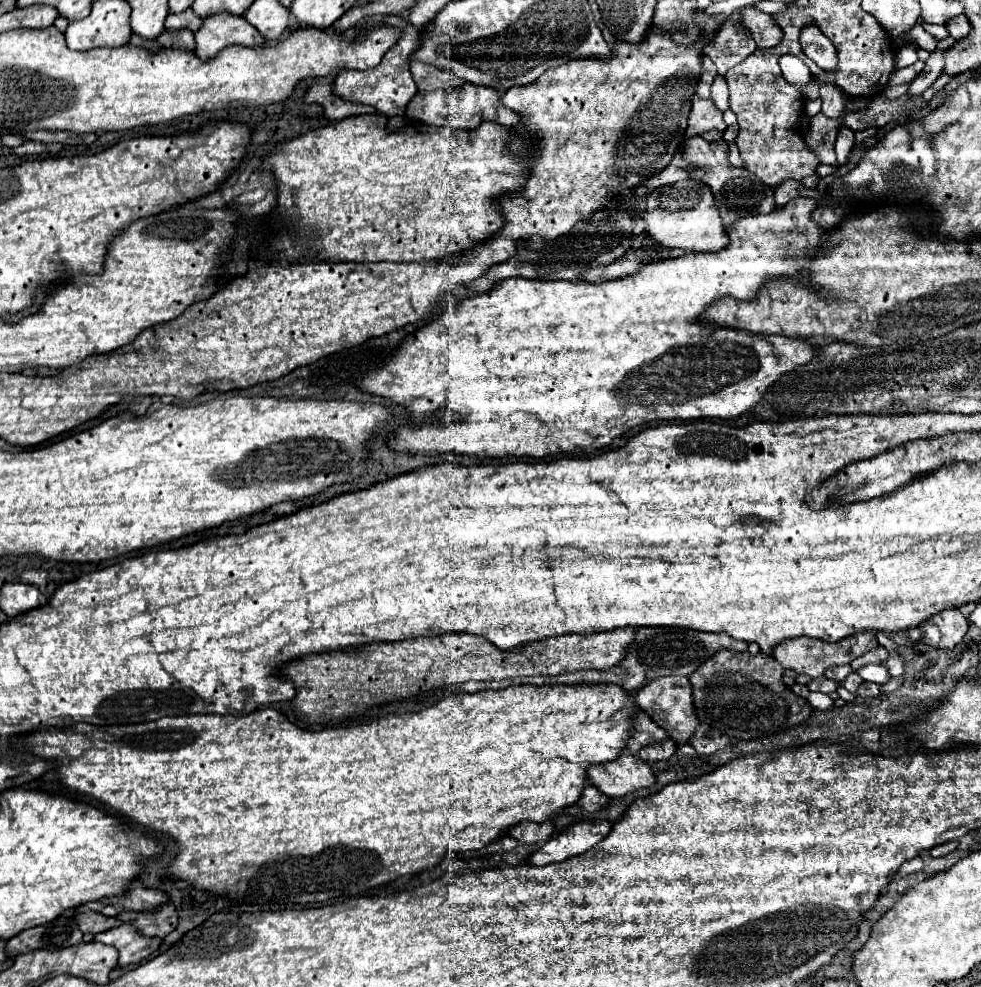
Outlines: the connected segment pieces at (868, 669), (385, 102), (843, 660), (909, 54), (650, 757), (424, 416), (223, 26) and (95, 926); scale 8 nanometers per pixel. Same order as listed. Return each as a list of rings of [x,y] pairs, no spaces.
[[[866,665],[866,667],[858,669],[856,673],[858,673],[864,681],[872,681],[872,683],[878,683],[878,685],[882,685],[882,683],[886,683],[886,681],[890,679],[888,669],[886,669],[884,665]]]
[[[388,15],[384,21],[380,23],[386,23],[386,25],[392,25],[392,27],[400,27],[404,29],[400,41],[382,57],[382,63],[374,69],[366,69],[366,71],[352,71],[352,69],[344,69],[336,75],[336,83],[334,83],[334,93],[338,97],[342,97],[344,101],[352,101],[352,103],[362,103],[362,105],[370,105],[374,107],[378,113],[384,113],[388,117],[402,117],[404,111],[406,111],[406,105],[408,101],[416,95],[416,83],[410,75],[410,53],[414,49],[418,49],[418,43],[420,43],[420,31],[416,27],[412,27],[406,19],[398,17],[398,15]]]
[[[858,635],[858,639],[846,639],[846,643],[826,643],[826,641],[812,639],[812,637],[798,637],[798,639],[792,639],[792,641],[788,639],[786,643],[780,643],[774,649],[772,657],[784,669],[790,669],[790,671],[796,671],[796,673],[806,673],[812,679],[816,679],[816,677],[822,677],[826,669],[830,669],[834,665],[848,665],[852,659],[868,653],[876,645],[878,645],[876,635]]]
[[[904,45],[904,47],[898,47],[896,53],[894,53],[894,67],[908,67],[912,63],[918,61],[918,51],[910,45]]]
[[[666,739],[666,741],[658,741],[650,747],[644,747],[638,755],[640,759],[644,759],[646,763],[656,763],[656,761],[664,761],[664,759],[670,759],[676,751],[676,745],[672,739]]]
[[[794,199],[784,209],[774,211],[770,215],[756,215],[750,219],[740,219],[734,227],[728,229],[730,245],[718,253],[712,255],[682,255],[676,259],[668,259],[662,263],[646,265],[636,275],[606,281],[598,285],[590,283],[570,283],[570,281],[538,281],[538,279],[522,279],[522,277],[510,277],[502,279],[498,285],[494,285],[488,293],[476,295],[472,299],[464,299],[458,305],[450,307],[440,313],[438,319],[430,321],[422,329],[410,333],[400,347],[390,355],[390,361],[382,363],[378,369],[370,371],[364,379],[358,381],[360,391],[370,395],[380,395],[386,399],[392,399],[394,403],[408,409],[410,425],[398,427],[394,431],[394,439],[388,441],[388,447],[392,451],[400,453],[428,453],[428,451],[444,451],[444,453],[456,453],[456,455],[468,455],[468,457],[504,457],[504,455],[528,455],[528,457],[546,457],[556,453],[592,453],[596,449],[602,449],[612,443],[614,437],[628,435],[634,427],[654,421],[692,421],[692,419],[736,419],[744,411],[748,411],[754,403],[758,403],[770,383],[780,379],[784,373],[792,371],[798,365],[808,363],[812,357],[818,357],[818,351],[800,341],[798,347],[804,347],[806,351],[796,351],[796,341],[790,341],[790,347],[780,347],[780,339],[770,335],[754,335],[748,331],[736,331],[736,329],[716,329],[716,327],[702,327],[698,325],[698,317],[706,311],[708,305],[712,305],[716,299],[730,295],[742,301],[754,299],[762,287],[764,281],[772,277],[786,277],[786,279],[800,279],[800,271],[808,269],[812,261],[812,253],[820,251],[824,245],[820,243],[820,237],[826,233],[826,229],[818,227],[810,219],[810,211],[816,207],[814,199]]]
[[[216,13],[202,21],[198,33],[196,33],[196,53],[200,59],[212,59],[218,51],[222,51],[228,45],[246,45],[256,47],[264,43],[264,37],[258,35],[258,29],[250,25],[242,15],[232,13]]]
[[[74,913],[74,921],[78,923],[78,929],[82,931],[84,935],[84,941],[92,941],[96,933],[104,933],[116,925],[120,925],[118,919],[110,919],[110,917],[104,917],[100,913]]]

